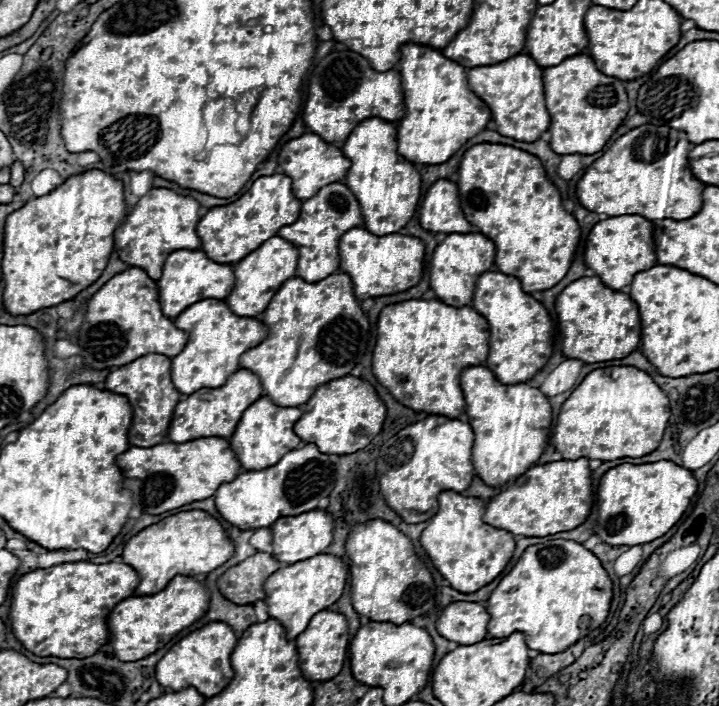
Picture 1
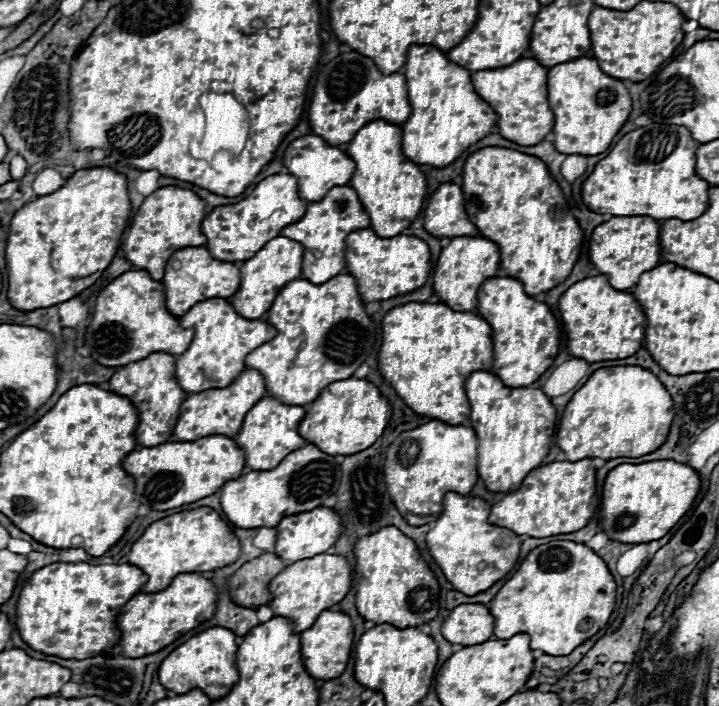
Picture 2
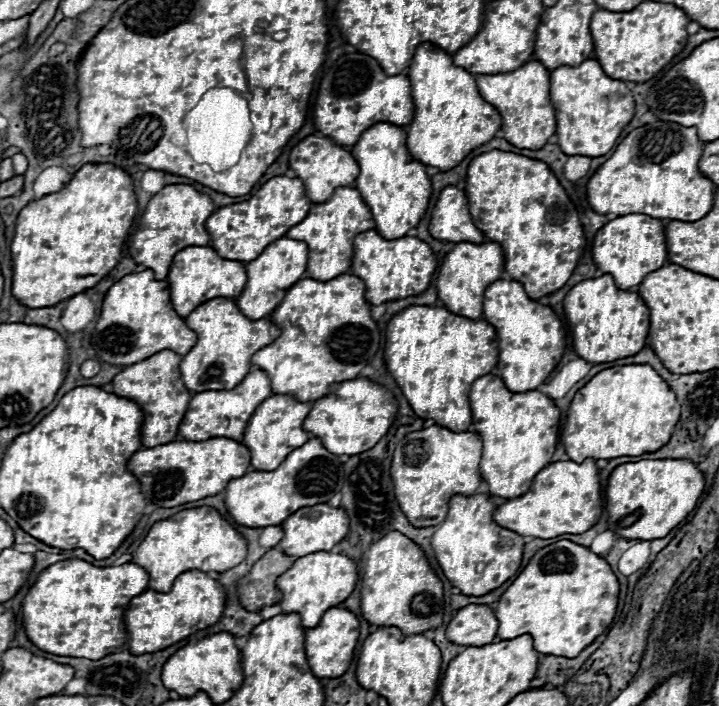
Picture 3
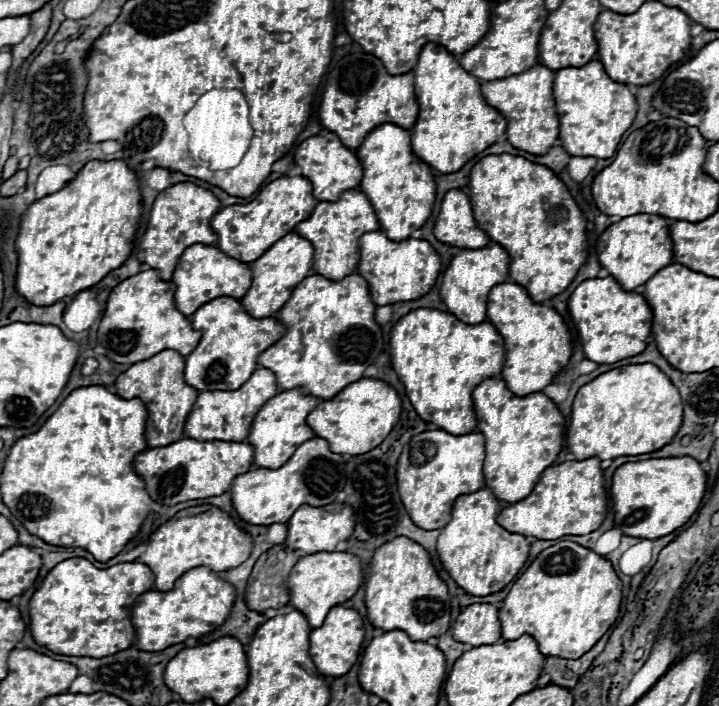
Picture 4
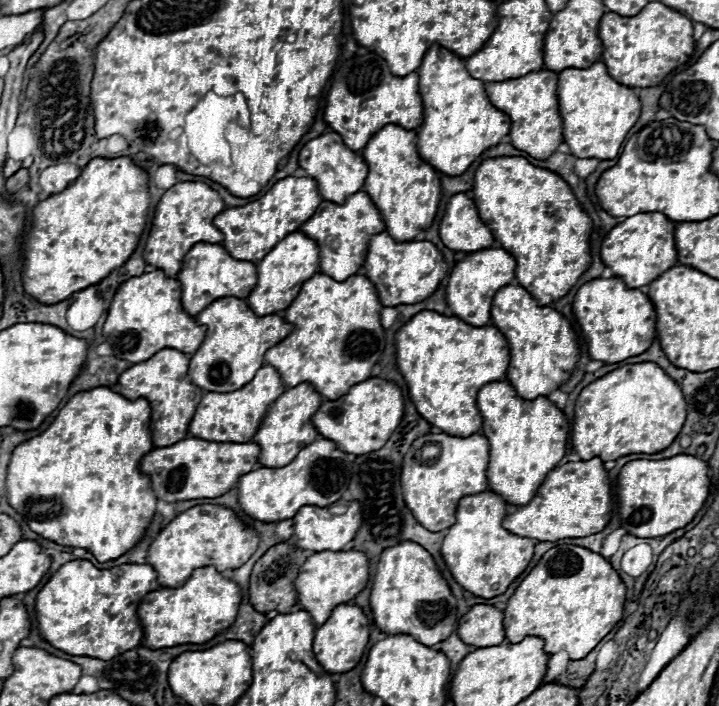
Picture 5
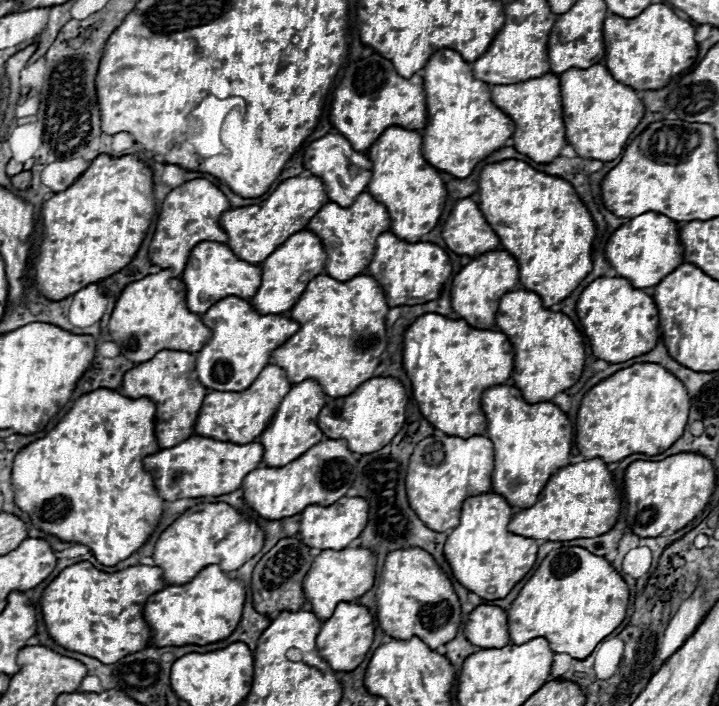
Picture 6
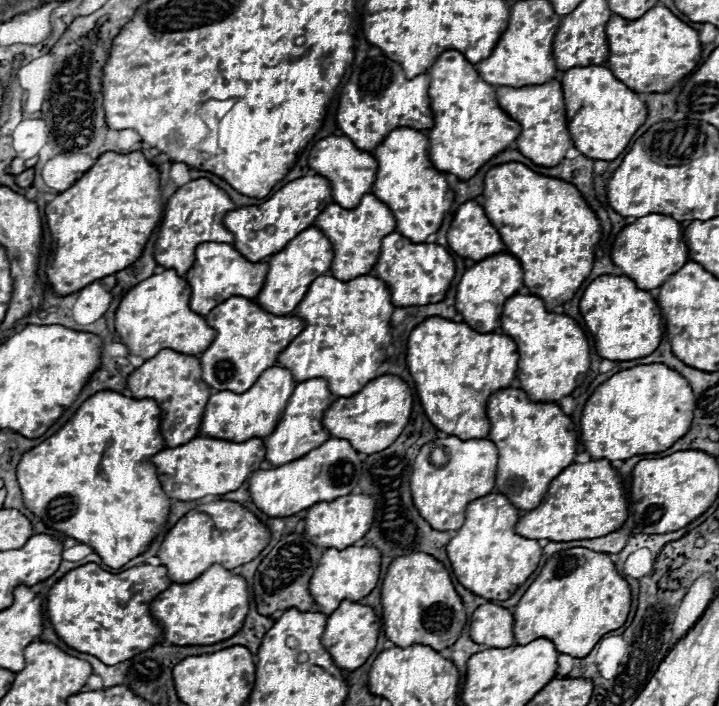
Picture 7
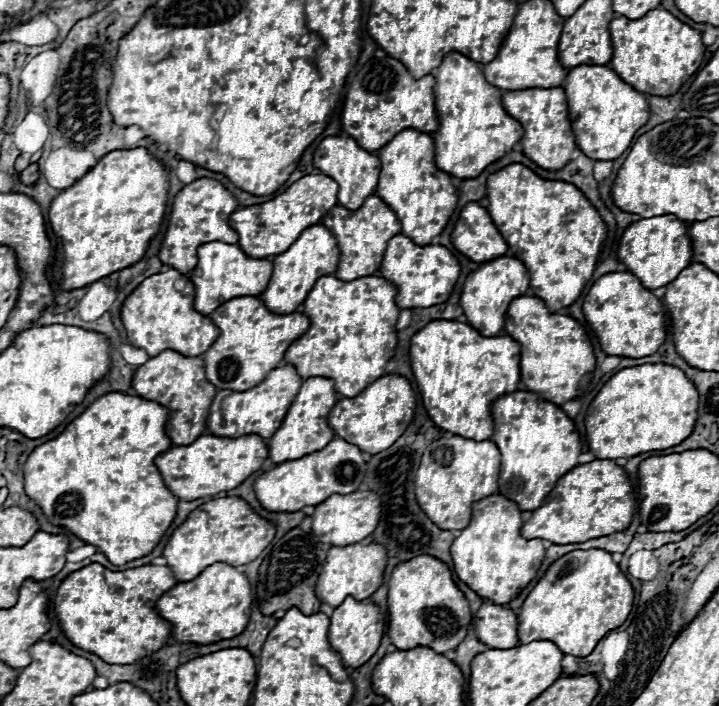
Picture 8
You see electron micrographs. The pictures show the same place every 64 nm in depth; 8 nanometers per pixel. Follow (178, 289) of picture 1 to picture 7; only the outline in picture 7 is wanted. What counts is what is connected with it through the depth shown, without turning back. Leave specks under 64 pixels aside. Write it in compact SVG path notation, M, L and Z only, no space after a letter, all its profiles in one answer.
M204 242L196 248L196 262L188 270L186 280L192 286L190 308L202 316L206 316L212 308L232 296L256 298L266 282L268 264L266 262L250 262L246 260L232 244L222 242Z

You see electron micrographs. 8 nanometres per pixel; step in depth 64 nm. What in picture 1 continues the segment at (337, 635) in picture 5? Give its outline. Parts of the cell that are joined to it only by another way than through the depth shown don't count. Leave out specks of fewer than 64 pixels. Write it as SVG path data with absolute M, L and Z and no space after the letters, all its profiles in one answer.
M322 610L310 620L308 628L296 638L302 674L308 680L332 680L336 674L340 674L344 666L348 644L350 644L350 634L348 634L346 616L330 612L330 610Z

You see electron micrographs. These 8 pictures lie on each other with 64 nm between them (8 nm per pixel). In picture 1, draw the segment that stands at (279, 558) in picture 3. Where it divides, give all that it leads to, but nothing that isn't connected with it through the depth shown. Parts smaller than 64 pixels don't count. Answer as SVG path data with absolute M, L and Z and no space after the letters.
M258 552L218 578L220 592L234 604L254 604L264 600L264 582L282 564L268 552Z

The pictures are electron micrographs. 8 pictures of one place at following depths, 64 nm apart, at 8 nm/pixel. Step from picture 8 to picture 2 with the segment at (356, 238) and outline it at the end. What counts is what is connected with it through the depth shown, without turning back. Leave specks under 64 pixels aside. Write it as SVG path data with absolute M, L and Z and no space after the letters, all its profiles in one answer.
M334 186L320 202L308 204L308 210L300 222L286 226L282 236L296 240L304 246L304 264L302 264L302 278L322 284L330 278L342 274L346 268L346 236L364 230L370 226L370 218L362 208L362 202L350 186Z

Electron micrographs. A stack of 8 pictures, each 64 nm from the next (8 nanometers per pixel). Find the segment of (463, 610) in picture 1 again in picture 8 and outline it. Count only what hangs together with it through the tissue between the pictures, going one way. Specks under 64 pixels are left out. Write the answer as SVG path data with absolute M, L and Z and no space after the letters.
M482 604L474 616L478 640L490 648L516 648L518 640L518 618L516 614L498 604Z

